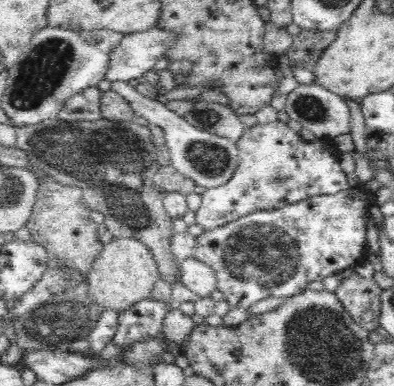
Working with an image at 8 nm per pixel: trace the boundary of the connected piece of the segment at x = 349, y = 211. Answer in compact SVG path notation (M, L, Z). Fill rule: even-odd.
M363 187L347 188L337 194L311 196L279 210L252 212L197 236L195 250L189 257L212 268L218 279L216 288L221 291L231 309L247 309L251 304L270 296L291 297L307 289L313 280L321 282L331 274L367 262L367 222L372 205L369 200L371 197Z

